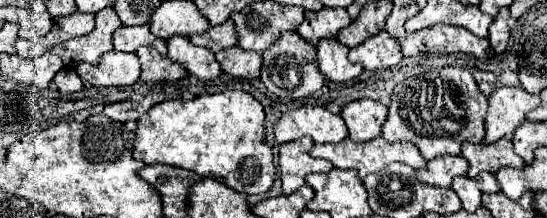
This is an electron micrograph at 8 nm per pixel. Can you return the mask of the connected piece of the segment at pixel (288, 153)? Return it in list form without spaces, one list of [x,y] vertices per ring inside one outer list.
[[[309,136],[281,144],[279,172],[281,172],[281,180],[283,180],[283,194],[291,194],[299,186],[303,186],[307,174],[311,174],[311,172],[327,174],[333,168],[333,164],[329,164],[329,160],[309,156],[313,144],[315,142],[309,140]]]

